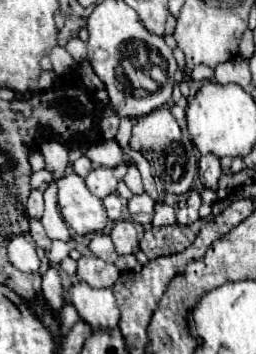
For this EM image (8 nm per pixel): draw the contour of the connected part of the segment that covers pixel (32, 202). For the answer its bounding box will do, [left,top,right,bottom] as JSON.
[27,191,43,219]

